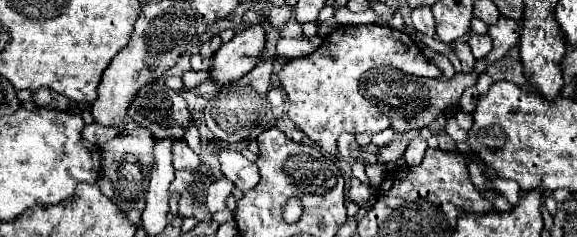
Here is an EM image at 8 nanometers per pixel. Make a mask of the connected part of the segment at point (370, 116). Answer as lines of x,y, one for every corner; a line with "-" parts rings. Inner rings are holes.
339,25
333,33
323,37
323,43
319,45
319,49
315,49
307,57
289,59
285,63
285,67
277,73
281,87
289,97
289,113
287,113
289,119
325,153
337,153
337,137
341,133
375,135
375,133
387,129
389,119
371,101
367,101
359,93
361,75
365,71
369,71
371,67
381,67
381,65
395,67
395,69
403,71
403,73
407,73
407,75
443,77
441,69
435,63
431,63
429,59
425,59
425,55
415,45
415,41
403,31
397,31
397,29
389,27
389,25

